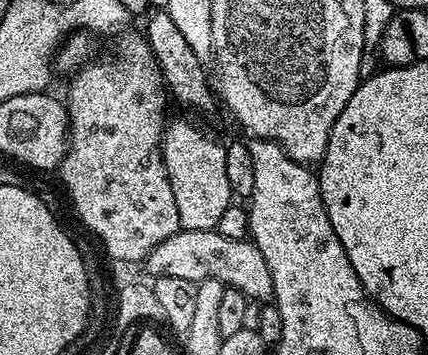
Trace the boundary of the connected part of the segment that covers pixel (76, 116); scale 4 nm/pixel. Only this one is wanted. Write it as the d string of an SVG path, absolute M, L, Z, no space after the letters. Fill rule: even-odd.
M126 34L114 56L87 62L69 77L70 89L64 95L66 115L70 118L68 151L60 165L65 195L78 201L87 224L101 232L99 245L114 260L145 261L146 256L164 238L172 238L182 228L172 194L172 182L162 161L162 137L166 131L168 93L162 83L162 71L148 46L145 35Z

